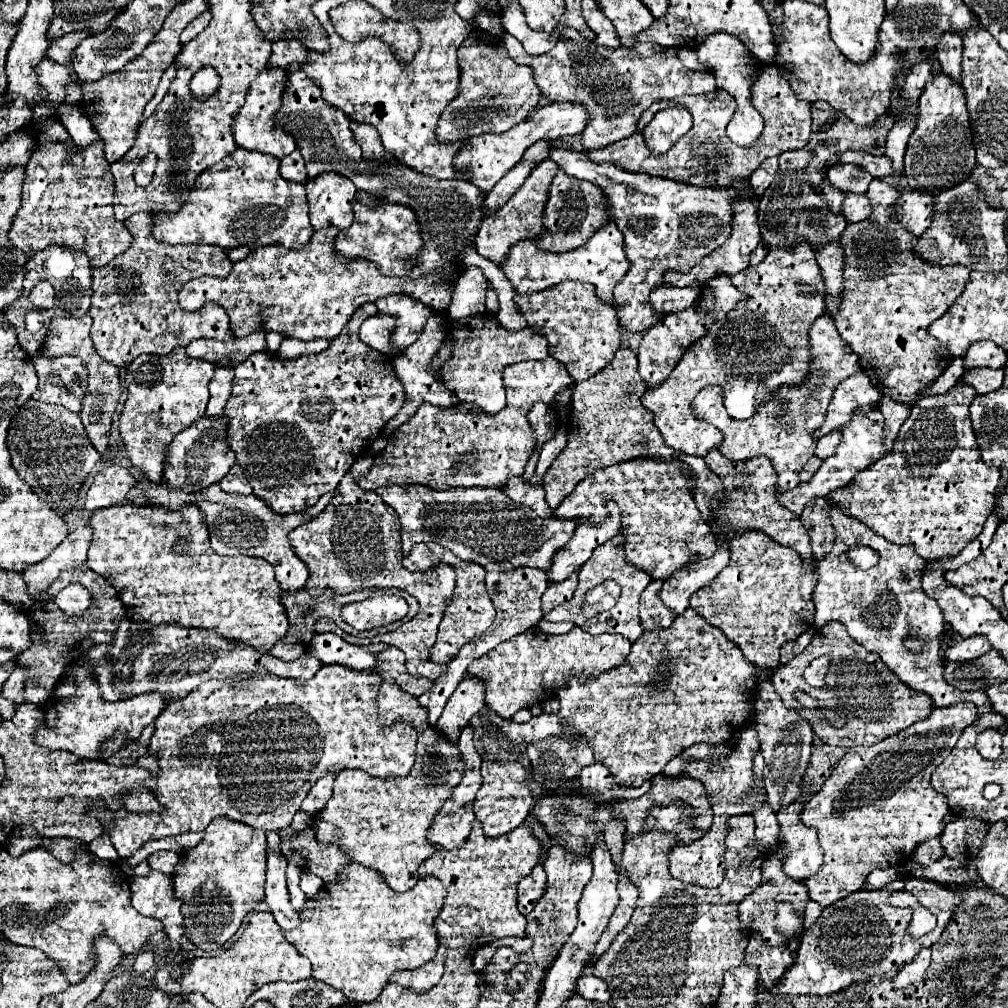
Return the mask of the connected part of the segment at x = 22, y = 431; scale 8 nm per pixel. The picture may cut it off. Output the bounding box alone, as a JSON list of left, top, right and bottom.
[8,399,100,517]

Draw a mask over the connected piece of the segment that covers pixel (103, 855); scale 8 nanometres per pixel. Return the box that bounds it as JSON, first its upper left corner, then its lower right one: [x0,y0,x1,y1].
[88,837,120,861]

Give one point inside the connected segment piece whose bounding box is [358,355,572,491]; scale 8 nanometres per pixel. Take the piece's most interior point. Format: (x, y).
(441, 447)

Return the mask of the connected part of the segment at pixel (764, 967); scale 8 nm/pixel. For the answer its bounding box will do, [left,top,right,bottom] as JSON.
[746,933,794,987]

